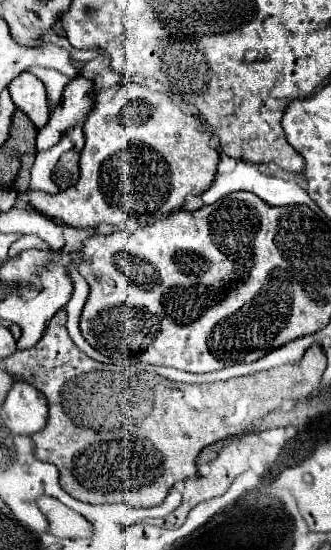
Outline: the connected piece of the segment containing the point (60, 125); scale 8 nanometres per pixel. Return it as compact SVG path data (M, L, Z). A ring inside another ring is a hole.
M75 76L63 92L61 102L53 108L49 124L39 130L37 134L37 152L49 150L59 142L63 132L71 130L75 124L79 124L87 112L91 112L95 100L93 100L93 80L85 76Z

